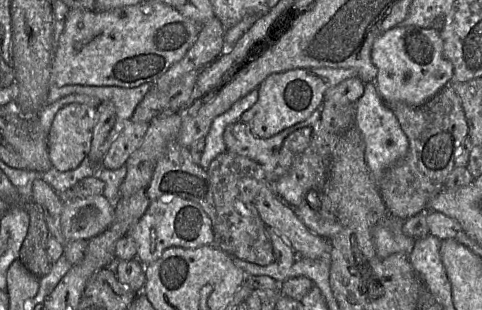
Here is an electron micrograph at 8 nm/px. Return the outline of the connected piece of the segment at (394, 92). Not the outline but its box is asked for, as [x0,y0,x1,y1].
[371,25,453,105]

